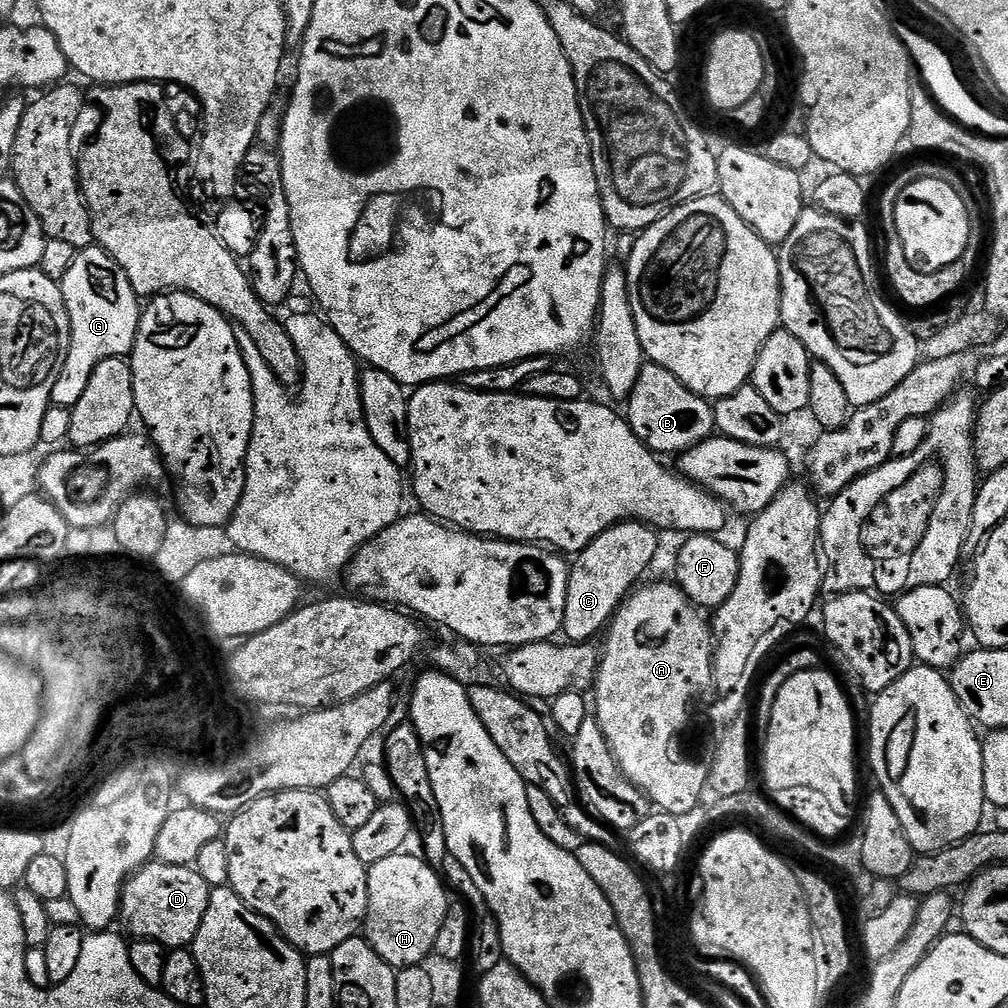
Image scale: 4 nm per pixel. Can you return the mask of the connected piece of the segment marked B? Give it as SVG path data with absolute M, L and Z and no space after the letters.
M645 362L642 366L642 374L638 374L638 382L634 382L634 390L628 396L626 407L626 419L634 434L638 434L640 441L657 454L683 454L710 439L716 432L713 405L678 382L670 370L651 362Z

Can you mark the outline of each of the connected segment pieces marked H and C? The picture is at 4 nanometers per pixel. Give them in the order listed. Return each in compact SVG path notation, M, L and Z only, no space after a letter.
M397 854L390 858L382 858L382 862L368 868L368 915L362 928L372 949L394 970L423 965L424 959L433 955L438 930L442 928L442 918L446 918L450 903L450 892L441 873L419 855L408 855Z
M628 520L598 534L598 538L590 542L590 546L575 553L568 570L562 629L569 641L592 642L597 639L596 635L599 637L607 629L620 605L645 579L644 571L655 562L656 551L660 548L659 538L661 539L657 529L639 524L636 520Z

